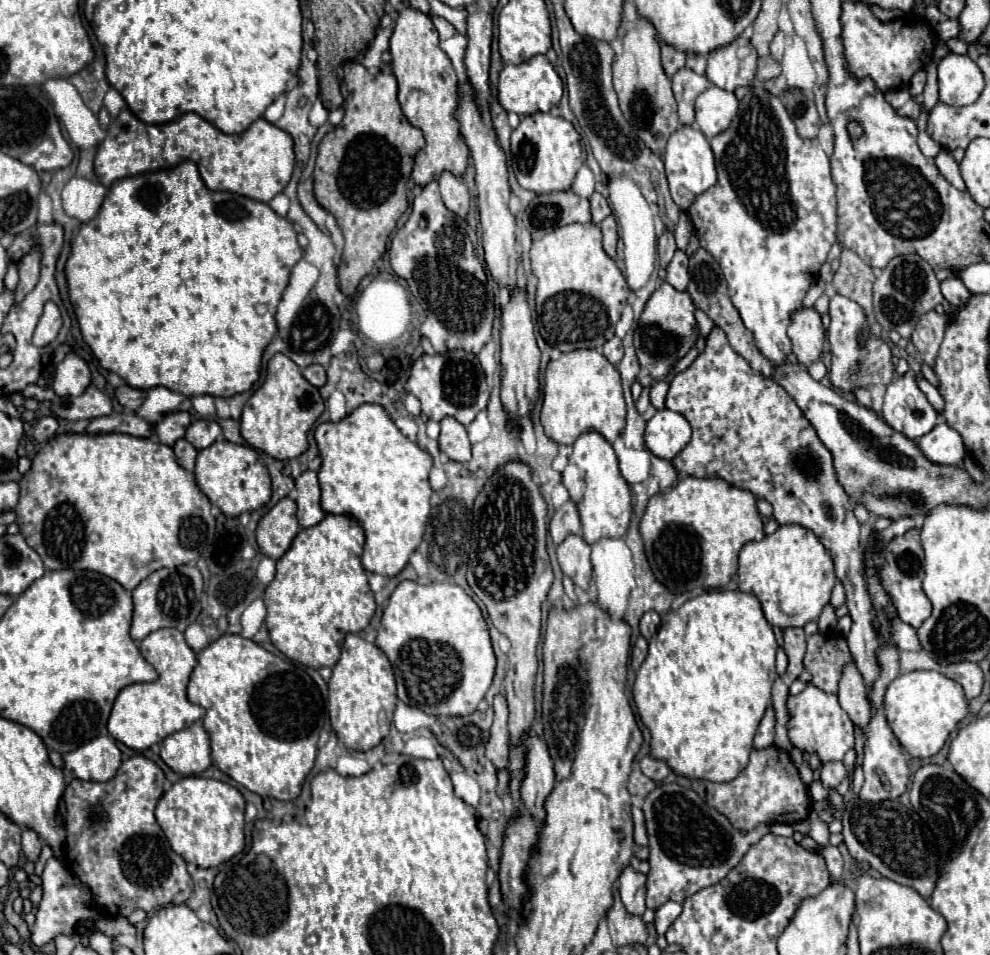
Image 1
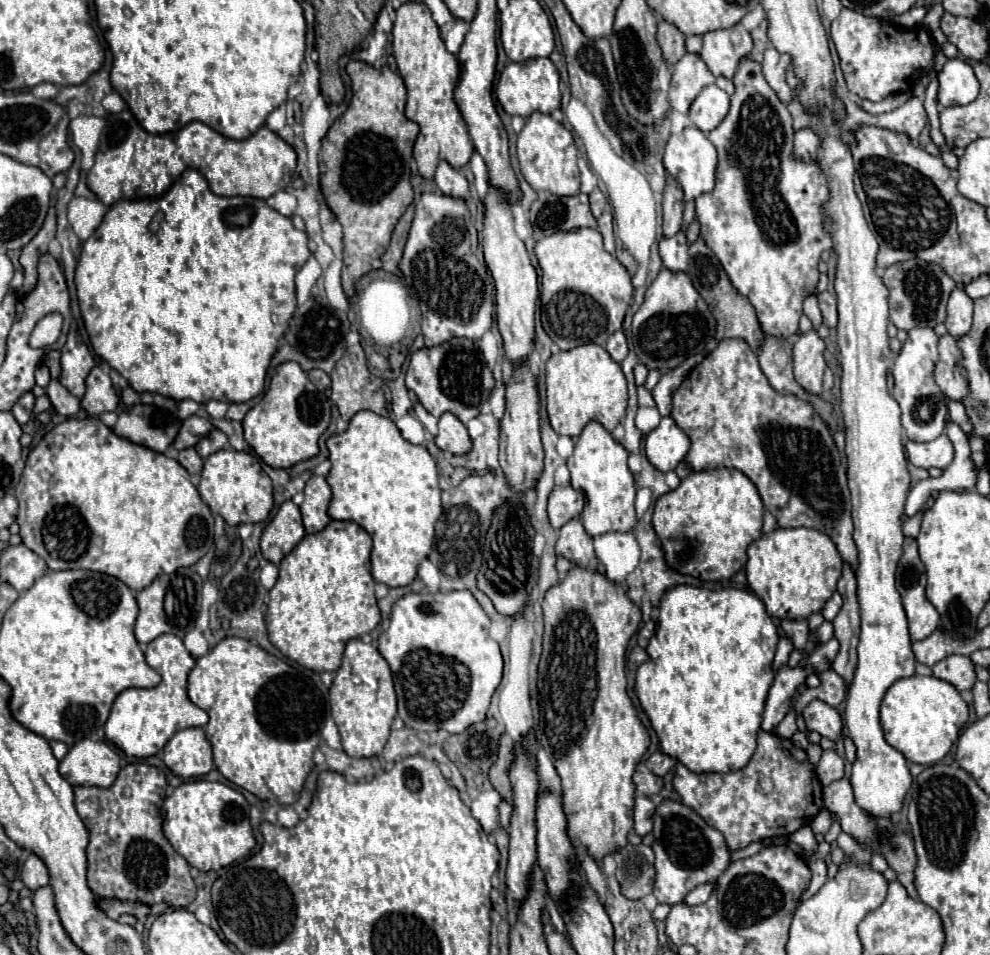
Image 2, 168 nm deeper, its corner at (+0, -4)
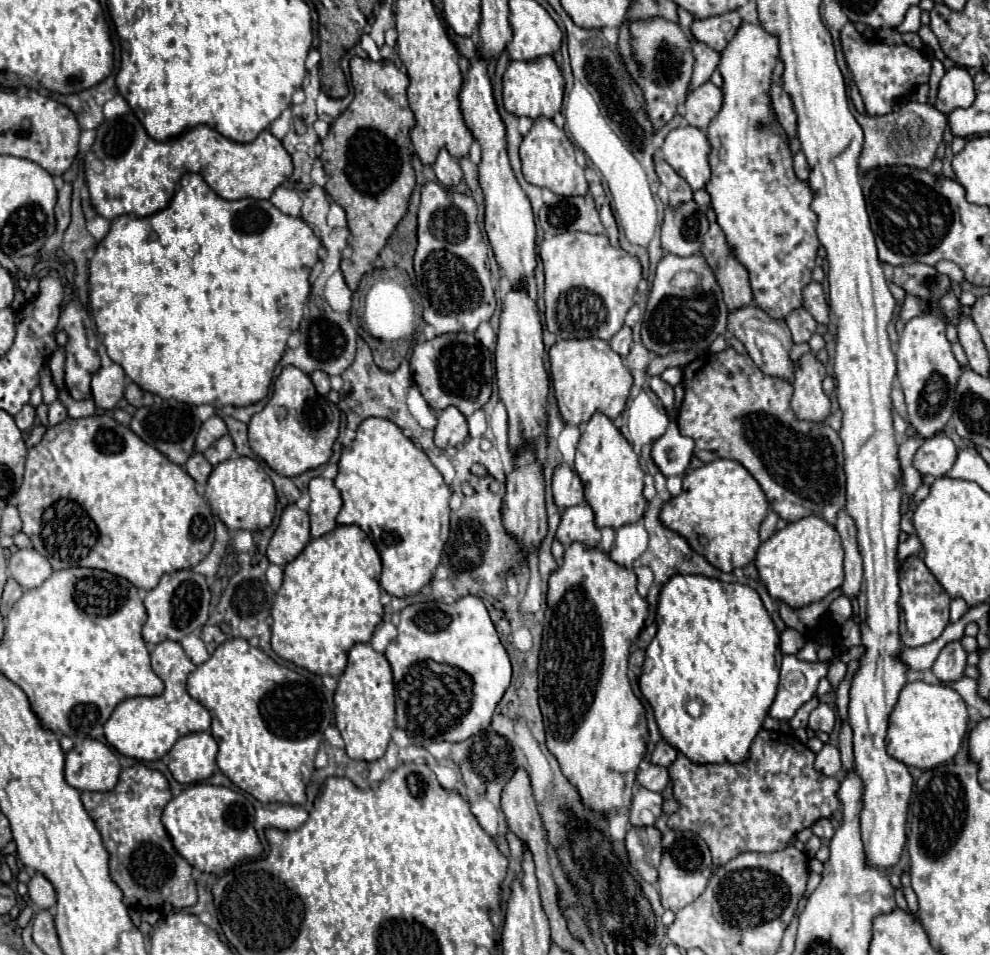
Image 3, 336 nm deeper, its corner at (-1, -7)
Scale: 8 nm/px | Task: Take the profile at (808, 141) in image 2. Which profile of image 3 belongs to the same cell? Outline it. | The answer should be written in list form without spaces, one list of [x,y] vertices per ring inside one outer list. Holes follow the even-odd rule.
[[[798,151],[798,153],[794,155],[794,171],[796,171],[798,179],[802,179],[802,181],[806,181],[806,179],[808,179],[810,169],[808,169],[808,163],[806,163],[806,157],[804,157],[804,153],[802,153],[802,151]]]

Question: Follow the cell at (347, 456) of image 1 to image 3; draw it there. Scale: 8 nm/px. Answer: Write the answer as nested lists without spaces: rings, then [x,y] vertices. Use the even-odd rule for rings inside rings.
[[[368,417],[358,425],[354,441],[342,449],[334,485],[344,501],[336,521],[358,525],[372,537],[382,559],[382,589],[394,597],[418,593],[432,579],[450,533],[450,487],[428,455],[390,419]]]

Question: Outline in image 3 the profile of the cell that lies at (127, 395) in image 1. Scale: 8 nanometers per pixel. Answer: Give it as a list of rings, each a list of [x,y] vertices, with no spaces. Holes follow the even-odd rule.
[[[130,383],[130,385],[126,387],[126,399],[128,399],[130,405],[134,405],[134,407],[142,407],[142,395],[144,395],[144,391],[142,391],[138,385]]]

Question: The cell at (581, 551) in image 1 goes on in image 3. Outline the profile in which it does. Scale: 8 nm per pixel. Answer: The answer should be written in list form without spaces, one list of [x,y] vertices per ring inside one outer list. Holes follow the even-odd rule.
[[[576,505],[566,509],[562,513],[556,539],[564,547],[570,547],[574,541],[578,541],[584,545],[584,549],[594,549],[600,541],[600,531],[594,525],[592,509],[588,505]]]

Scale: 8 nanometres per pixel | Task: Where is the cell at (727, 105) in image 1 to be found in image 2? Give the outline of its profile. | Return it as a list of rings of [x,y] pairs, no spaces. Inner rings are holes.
[[[709,84],[693,100],[693,104],[689,108],[689,118],[699,130],[703,130],[707,134],[715,126],[721,124],[721,120],[725,118],[727,112],[729,112],[727,92],[723,92],[717,84]]]

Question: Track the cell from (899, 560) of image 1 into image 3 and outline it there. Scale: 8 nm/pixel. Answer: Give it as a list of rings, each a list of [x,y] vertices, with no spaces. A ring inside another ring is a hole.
[[[912,555],[900,563],[900,637],[906,647],[920,647],[934,639],[938,639],[944,631],[948,621],[948,607],[950,597],[944,593],[940,583],[934,579],[934,575],[928,571],[926,563],[920,555]]]

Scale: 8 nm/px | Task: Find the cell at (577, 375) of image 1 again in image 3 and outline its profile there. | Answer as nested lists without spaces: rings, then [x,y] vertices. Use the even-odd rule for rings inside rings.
[[[602,339],[558,341],[550,349],[550,373],[558,411],[566,425],[586,425],[596,411],[614,421],[626,407],[632,375],[624,367],[620,355]]]

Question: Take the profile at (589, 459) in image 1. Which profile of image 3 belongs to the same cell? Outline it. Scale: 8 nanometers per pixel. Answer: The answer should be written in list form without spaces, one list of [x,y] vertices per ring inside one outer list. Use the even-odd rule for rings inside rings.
[[[594,413],[588,421],[576,449],[574,471],[584,485],[586,503],[594,511],[594,523],[598,529],[618,529],[622,525],[638,523],[642,519],[646,507],[646,499],[642,495],[644,471],[640,469],[632,445],[622,437],[622,433],[612,425],[612,421],[606,415]]]

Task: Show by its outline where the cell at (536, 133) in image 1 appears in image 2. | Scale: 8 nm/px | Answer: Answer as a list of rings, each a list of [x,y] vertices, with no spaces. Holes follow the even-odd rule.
[[[533,112],[527,118],[527,124],[517,138],[517,158],[521,164],[521,172],[533,190],[549,190],[557,196],[573,196],[579,192],[581,180],[577,168],[577,146],[571,132],[561,122],[555,122],[549,114]]]

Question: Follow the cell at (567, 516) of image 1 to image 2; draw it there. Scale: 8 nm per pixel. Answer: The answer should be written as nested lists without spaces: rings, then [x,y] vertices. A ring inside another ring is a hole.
[[[571,486],[553,488],[549,494],[549,520],[555,530],[559,530],[571,518],[577,518],[583,512],[585,496]]]

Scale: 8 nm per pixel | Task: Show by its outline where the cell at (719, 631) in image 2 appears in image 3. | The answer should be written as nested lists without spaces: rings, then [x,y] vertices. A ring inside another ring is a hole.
[[[672,577],[658,601],[658,633],[646,647],[640,691],[654,709],[662,739],[698,765],[742,763],[768,715],[778,689],[778,631],[760,595],[742,583],[722,583],[708,577]]]

